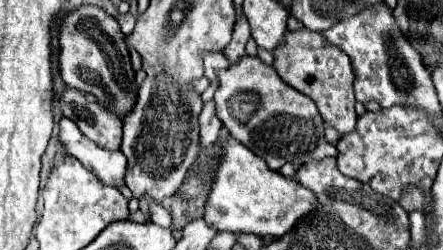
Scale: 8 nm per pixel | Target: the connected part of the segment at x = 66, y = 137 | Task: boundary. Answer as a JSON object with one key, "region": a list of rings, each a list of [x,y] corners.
{"region":[[[63,118],[59,126],[61,126],[59,140],[63,142],[63,146],[71,156],[75,156],[77,160],[81,160],[83,166],[87,166],[89,172],[93,172],[107,186],[121,188],[125,184],[127,158],[123,156],[123,152],[119,150],[111,152],[111,150],[99,148],[95,142],[85,138],[79,132],[77,124],[69,118]]]}

